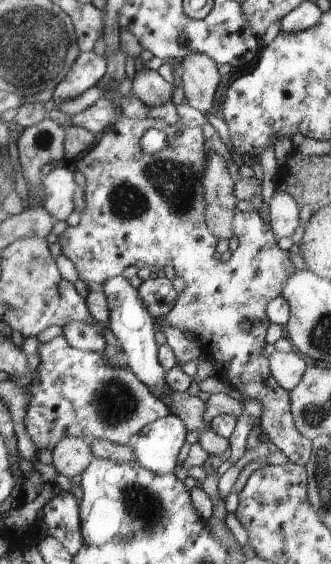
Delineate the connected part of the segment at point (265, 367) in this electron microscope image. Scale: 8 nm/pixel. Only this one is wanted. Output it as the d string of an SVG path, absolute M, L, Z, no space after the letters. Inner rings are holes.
M123 115L104 131L99 143L93 146L85 157L76 161L77 170L79 169L86 179L86 205L79 223L67 226L63 233L58 235L57 241L61 245L62 255L73 262L78 276L87 283L103 283L112 277L121 276L123 270L130 265L137 269L173 267L176 275L184 279L186 287L178 294L175 307L159 321L194 333L196 341L210 354L211 361L220 366L216 374L219 381L239 390L244 400L259 400L259 403L262 403L260 425L262 432L269 437L268 441L279 451L283 451L289 461L304 466L312 454L312 441L303 437L296 428L290 410L290 392L285 391L271 375L269 360L265 355L265 336L271 324L265 308L272 299L282 295L284 283L294 269L294 264L289 251L281 250L277 246L278 239L257 211L235 213L231 229L239 239L239 246L226 263L213 257L217 239L215 235L211 235L208 227L208 203L204 187L208 155L199 126L172 126L163 120L140 120ZM149 129L163 131L171 137L176 136L177 143L171 143L170 147L157 153L145 153L141 147L141 137ZM244 320L250 321L248 330L242 328Z

